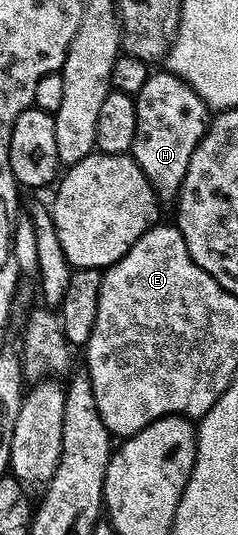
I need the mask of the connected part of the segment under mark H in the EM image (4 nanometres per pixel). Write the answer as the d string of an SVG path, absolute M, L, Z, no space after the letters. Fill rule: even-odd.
M151 71L148 82L144 82L141 94L134 97L136 138L132 142L129 155L133 156L140 170L144 170L144 176L148 178L152 190L158 195L159 205L166 206L166 204L173 205L178 199L178 191L184 182L184 174L188 174L188 162L192 162L192 150L196 150L196 146L204 138L206 128L212 119L212 112L202 101L200 94L196 94L196 90L188 86L186 80L173 80L169 71L161 71ZM145 96L147 102L154 108L160 107L165 100L170 100L173 96L182 100L178 108L186 121L178 120L175 124L170 124L166 116L160 117L159 120L146 120Z

